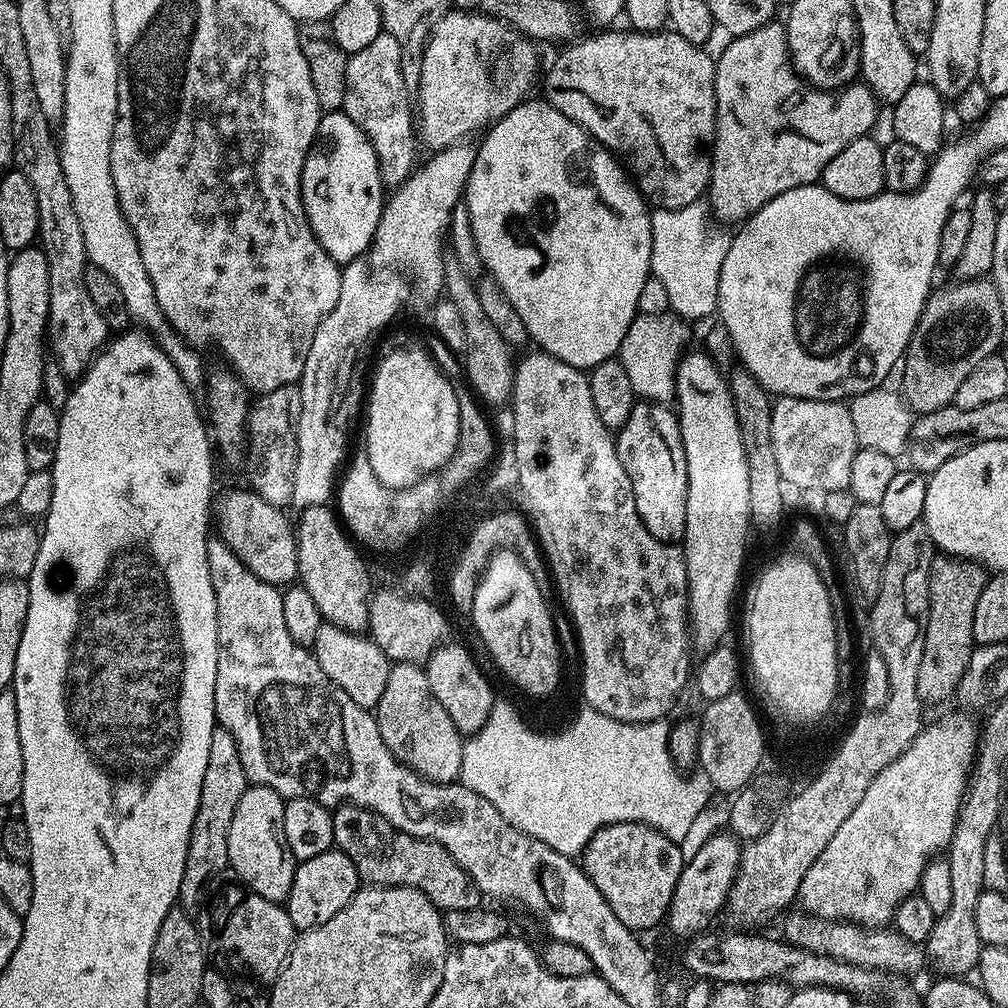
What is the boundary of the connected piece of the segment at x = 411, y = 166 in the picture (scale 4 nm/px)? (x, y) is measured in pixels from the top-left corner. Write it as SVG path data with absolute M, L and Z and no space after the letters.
M381 32L366 50L348 57L344 111L372 140L378 156L378 170L385 189L395 190L417 167L418 128L414 123L414 104L402 78L402 50L389 32Z

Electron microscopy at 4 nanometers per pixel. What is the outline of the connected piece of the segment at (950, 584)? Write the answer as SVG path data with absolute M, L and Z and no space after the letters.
M943 554L933 555L930 566L930 610L926 622L926 646L922 646L922 662L918 666L918 698L925 705L940 704L955 693L958 682L962 682L962 674L966 674L966 666L970 662L970 654L974 647L974 606L978 606L978 597L990 579L989 569L976 564L973 560L959 560L957 556Z

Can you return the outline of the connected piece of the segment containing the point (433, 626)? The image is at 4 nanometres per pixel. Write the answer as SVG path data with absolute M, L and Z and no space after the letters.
M388 586L380 589L373 591L368 601L367 635L392 664L427 665L430 654L449 639L448 620L443 610L420 596L403 596L391 592Z

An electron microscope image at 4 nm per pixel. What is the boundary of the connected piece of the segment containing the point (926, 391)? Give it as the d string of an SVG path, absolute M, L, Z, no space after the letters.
M981 278L951 283L945 288L937 287L929 295L918 326L908 343L908 349L904 351L902 396L908 408L916 414L936 412L940 408L949 407L956 399L958 386L962 386L962 382L968 377L970 370L974 370L974 366L978 366L978 362L997 355L999 348L996 347L999 346L1000 339L1004 336L1006 318L1002 314L1002 298L998 298L998 290L991 279Z

